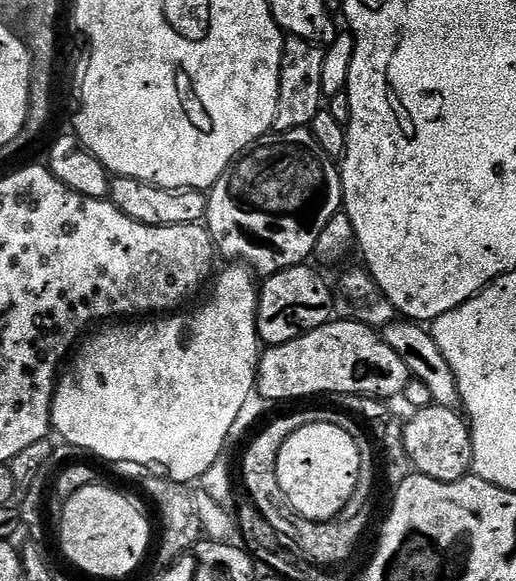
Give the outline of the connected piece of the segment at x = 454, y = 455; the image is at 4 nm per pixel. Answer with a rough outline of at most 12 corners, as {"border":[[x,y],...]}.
{"border":[[451,406],[403,428],[412,467],[456,482],[472,469],[471,428]]}

